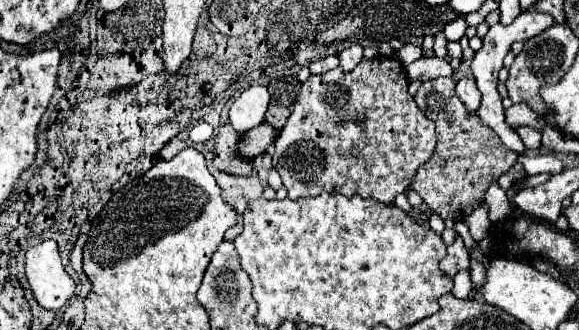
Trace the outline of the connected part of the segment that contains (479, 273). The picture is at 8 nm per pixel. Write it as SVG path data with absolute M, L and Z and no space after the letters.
M471 259L471 262L470 262L470 269L472 269L471 270L472 282L479 290L481 285L483 285L485 281L486 270L484 269L484 266L482 263L474 261L473 259Z

